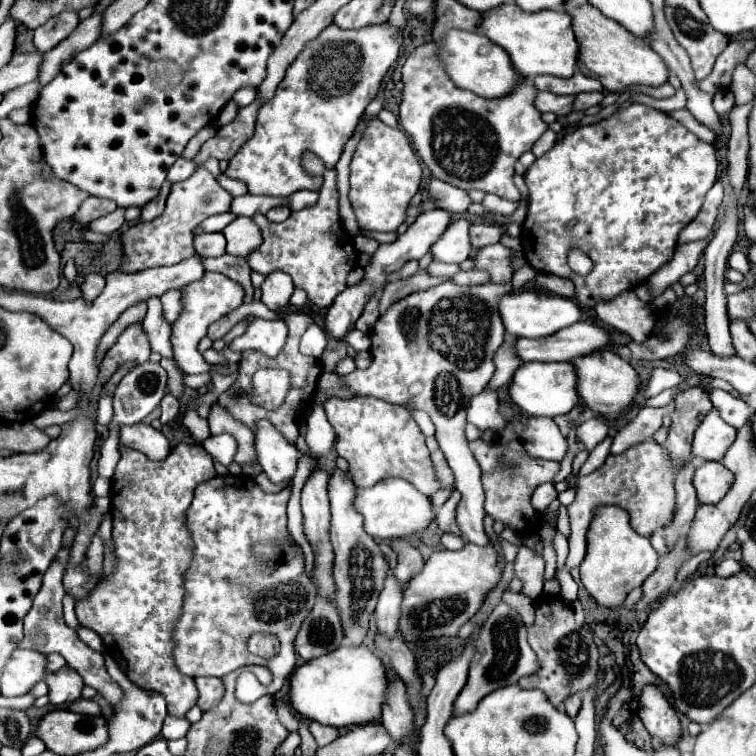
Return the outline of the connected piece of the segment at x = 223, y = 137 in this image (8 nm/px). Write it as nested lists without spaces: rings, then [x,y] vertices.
[[[258,99],[252,105],[242,107],[238,117],[232,123],[222,125],[218,129],[218,133],[202,145],[202,149],[194,157],[194,163],[202,165],[210,157],[214,157],[214,159],[232,159],[238,153],[238,149],[254,135],[258,109],[260,109]]]

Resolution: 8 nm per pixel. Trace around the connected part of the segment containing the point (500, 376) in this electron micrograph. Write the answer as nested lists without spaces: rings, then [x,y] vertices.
[[[506,335],[506,341],[498,349],[498,353],[494,355],[496,373],[490,379],[490,383],[488,383],[488,387],[492,387],[492,389],[500,389],[506,383],[510,383],[514,371],[522,365],[522,359],[518,359],[514,355],[514,339],[516,339],[516,335]]]

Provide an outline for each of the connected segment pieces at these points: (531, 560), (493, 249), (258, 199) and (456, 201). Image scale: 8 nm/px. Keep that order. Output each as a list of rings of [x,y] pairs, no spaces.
[[[519,547],[518,557],[514,563],[516,579],[522,581],[520,593],[542,593],[545,571],[545,561],[541,555],[536,555],[530,548]]]
[[[494,243],[482,247],[474,257],[474,269],[482,269],[490,275],[492,283],[510,283],[512,281],[512,267],[510,267],[510,249]]]
[[[244,195],[244,197],[234,197],[230,211],[236,216],[252,217],[256,213],[266,213],[272,205],[290,205],[288,199],[284,197],[262,197],[262,195]]]
[[[430,179],[430,189],[428,189],[430,197],[436,201],[438,209],[446,209],[450,213],[464,213],[468,209],[468,205],[472,203],[472,199],[468,197],[466,191],[444,183],[440,179]]]

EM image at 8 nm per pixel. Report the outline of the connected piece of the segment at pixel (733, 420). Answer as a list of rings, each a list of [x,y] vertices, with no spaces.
[[[722,389],[712,391],[712,393],[710,393],[710,401],[712,401],[712,405],[716,407],[718,415],[720,415],[728,425],[732,425],[734,429],[740,429],[740,427],[748,421],[748,417],[754,413],[754,409],[748,407],[744,399],[734,397],[734,395],[730,395],[730,393],[722,391]]]

